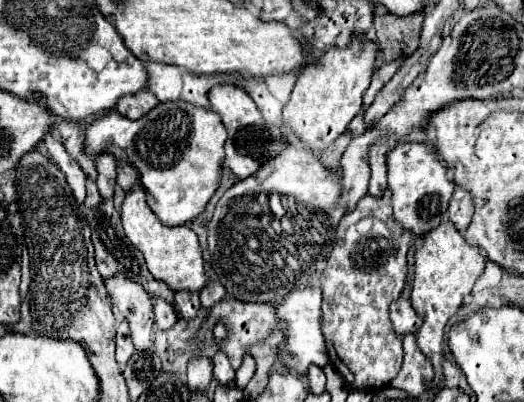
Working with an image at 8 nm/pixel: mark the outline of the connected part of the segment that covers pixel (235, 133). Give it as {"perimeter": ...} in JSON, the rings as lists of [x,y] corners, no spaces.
{"perimeter":[[[233,84],[215,86],[209,92],[209,100],[211,100],[211,108],[223,118],[223,124],[229,132],[229,140],[225,142],[223,166],[227,166],[237,176],[237,180],[245,180],[247,176],[253,176],[267,160],[271,160],[271,156],[277,156],[287,144],[285,136],[277,128],[267,126],[257,104],[241,86],[233,86]]]}

